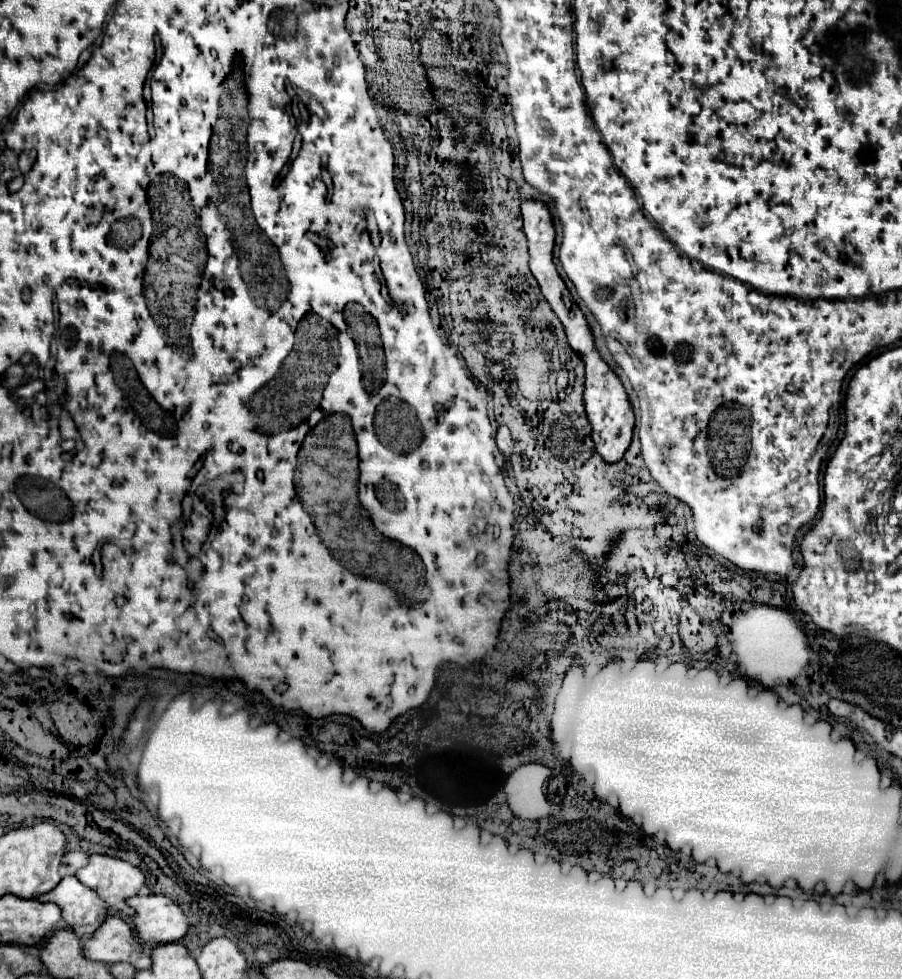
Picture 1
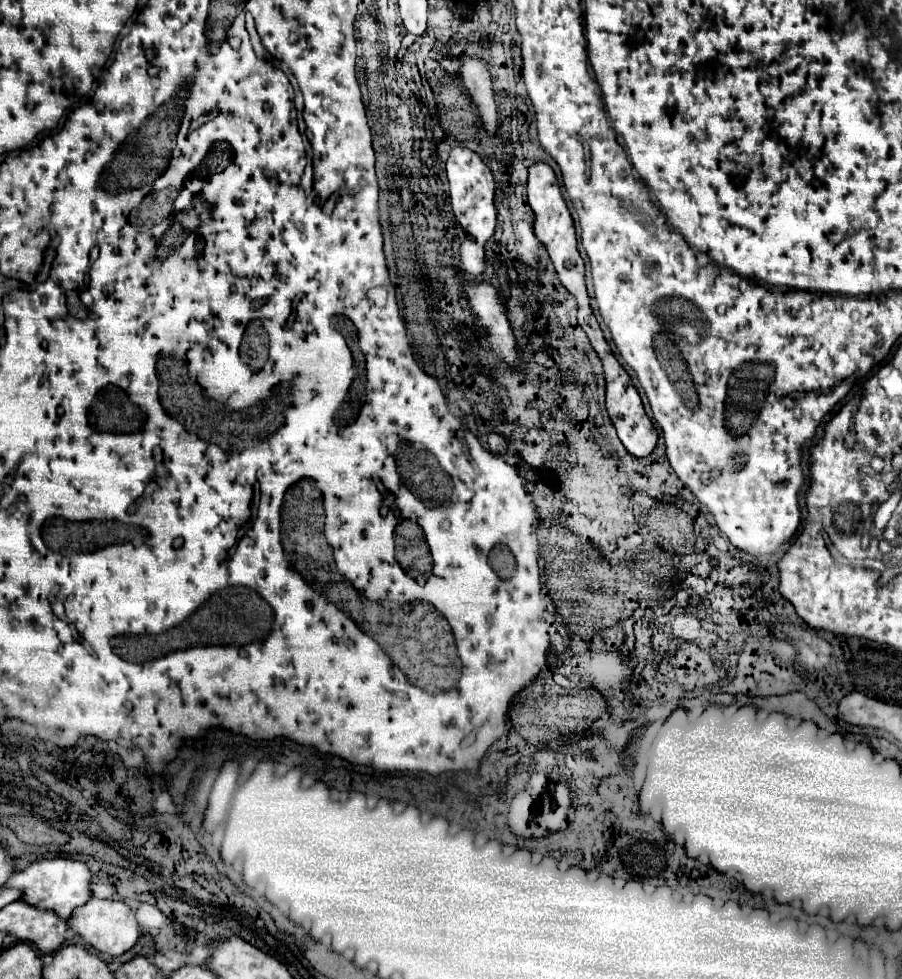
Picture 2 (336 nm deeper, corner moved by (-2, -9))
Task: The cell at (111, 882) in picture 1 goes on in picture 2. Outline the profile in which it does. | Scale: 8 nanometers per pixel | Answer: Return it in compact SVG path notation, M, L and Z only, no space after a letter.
M54 858L54 860L38 860L20 870L18 874L12 874L6 882L8 888L16 888L22 892L22 902L36 906L40 910L52 910L60 918L70 918L72 910L86 904L90 898L90 878L92 872L84 862L78 860L66 860L66 858Z

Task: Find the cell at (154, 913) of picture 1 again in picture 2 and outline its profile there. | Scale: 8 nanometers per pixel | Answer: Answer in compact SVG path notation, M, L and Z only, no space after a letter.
M90 898L84 906L78 906L74 914L66 920L68 928L72 928L76 934L80 934L90 946L94 946L102 954L120 956L126 950L130 950L138 938L140 938L140 926L136 922L136 912L118 900L100 900Z

